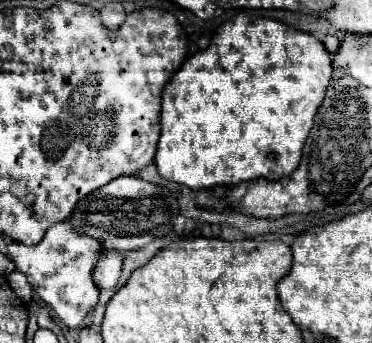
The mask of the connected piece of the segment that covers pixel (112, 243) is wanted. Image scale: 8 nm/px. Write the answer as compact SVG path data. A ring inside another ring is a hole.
M119 176L81 198L75 204L69 222L75 232L99 240L105 250L127 252L143 248L157 238L165 238L177 216L179 206L169 190L145 182L139 176Z

